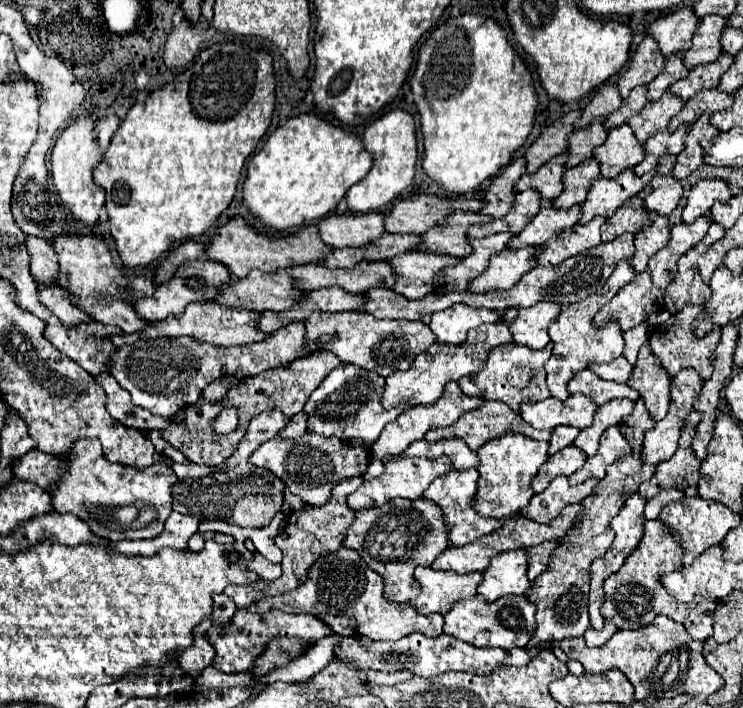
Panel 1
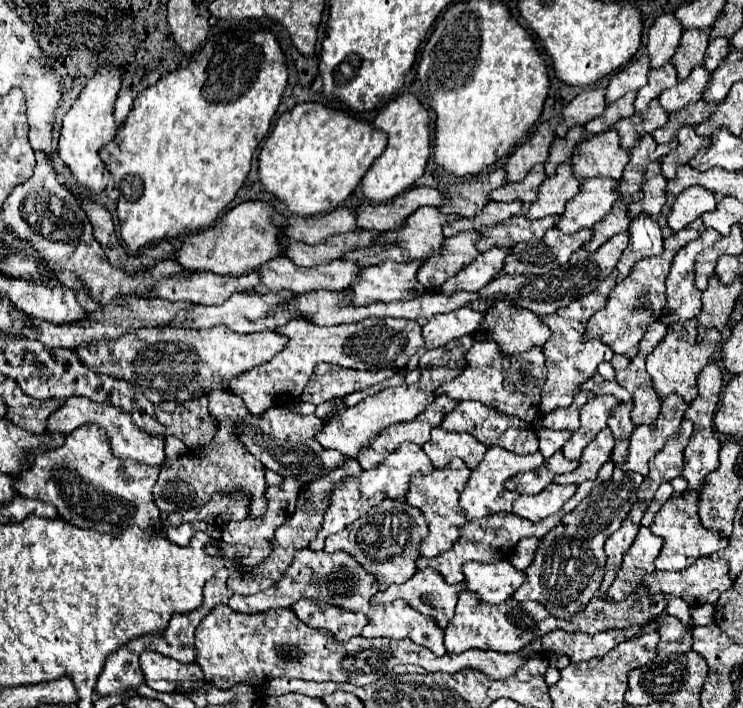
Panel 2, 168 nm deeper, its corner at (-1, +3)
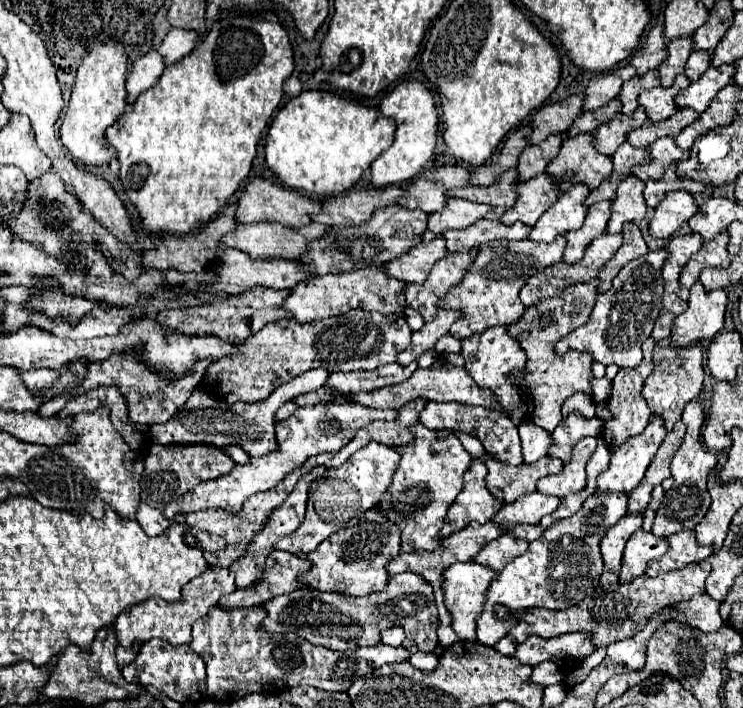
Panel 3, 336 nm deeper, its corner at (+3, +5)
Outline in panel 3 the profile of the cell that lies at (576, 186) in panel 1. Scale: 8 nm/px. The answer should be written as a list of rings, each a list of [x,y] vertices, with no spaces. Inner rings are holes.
[[[542,173],[540,177],[534,177],[530,181],[524,183],[516,183],[514,185],[516,191],[516,203],[514,207],[506,209],[504,215],[500,217],[500,223],[504,225],[512,225],[516,221],[524,223],[524,225],[534,225],[538,221],[538,217],[556,203],[558,199],[558,189],[552,183],[552,179]]]

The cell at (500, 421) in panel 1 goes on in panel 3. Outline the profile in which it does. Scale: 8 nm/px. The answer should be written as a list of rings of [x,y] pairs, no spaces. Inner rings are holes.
[[[428,403],[420,411],[420,423],[428,429],[440,431],[440,429],[452,429],[460,433],[468,433],[472,437],[478,437],[484,449],[498,461],[504,461],[508,465],[520,465],[520,437],[516,425],[508,421],[508,417],[496,417],[496,413],[490,413],[490,409],[484,407],[470,407],[470,405],[456,405],[456,403]]]

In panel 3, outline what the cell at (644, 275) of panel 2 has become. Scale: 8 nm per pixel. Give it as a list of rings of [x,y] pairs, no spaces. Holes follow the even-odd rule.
[[[666,249],[650,251],[640,259],[630,261],[620,273],[614,277],[608,293],[602,293],[596,299],[592,315],[586,325],[572,331],[568,337],[560,339],[554,347],[556,353],[566,353],[568,349],[586,351],[594,361],[602,365],[618,365],[618,367],[636,367],[642,361],[642,343],[650,337],[654,321],[662,307],[662,289],[664,279],[660,277],[660,265],[664,263]]]

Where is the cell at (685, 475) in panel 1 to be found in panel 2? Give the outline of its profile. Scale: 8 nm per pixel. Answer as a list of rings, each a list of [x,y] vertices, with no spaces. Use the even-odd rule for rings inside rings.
[[[684,419],[680,425],[680,431],[676,435],[672,435],[672,439],[668,439],[666,447],[652,459],[650,463],[650,473],[644,479],[644,483],[638,489],[638,499],[650,503],[656,489],[666,483],[672,481],[674,477],[682,475],[684,469],[684,447],[688,445],[688,439],[692,435],[692,421]]]

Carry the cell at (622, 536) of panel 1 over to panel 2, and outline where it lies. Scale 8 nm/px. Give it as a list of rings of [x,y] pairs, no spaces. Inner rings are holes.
[[[636,501],[628,513],[628,517],[624,519],[622,527],[612,533],[612,537],[608,539],[608,543],[604,545],[606,549],[606,555],[608,555],[608,561],[606,561],[606,575],[602,579],[602,585],[598,589],[598,599],[606,599],[606,591],[608,587],[612,585],[612,579],[616,577],[618,569],[622,567],[622,559],[624,559],[624,553],[628,551],[628,547],[634,543],[636,535],[638,535],[638,529],[640,529],[640,519],[646,511],[646,503],[644,501]]]

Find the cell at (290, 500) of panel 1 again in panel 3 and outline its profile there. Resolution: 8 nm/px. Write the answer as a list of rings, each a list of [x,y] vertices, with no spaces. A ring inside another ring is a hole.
[[[229,445],[223,447],[227,455],[232,457],[236,463],[241,465],[248,463],[250,456],[238,445]]]

